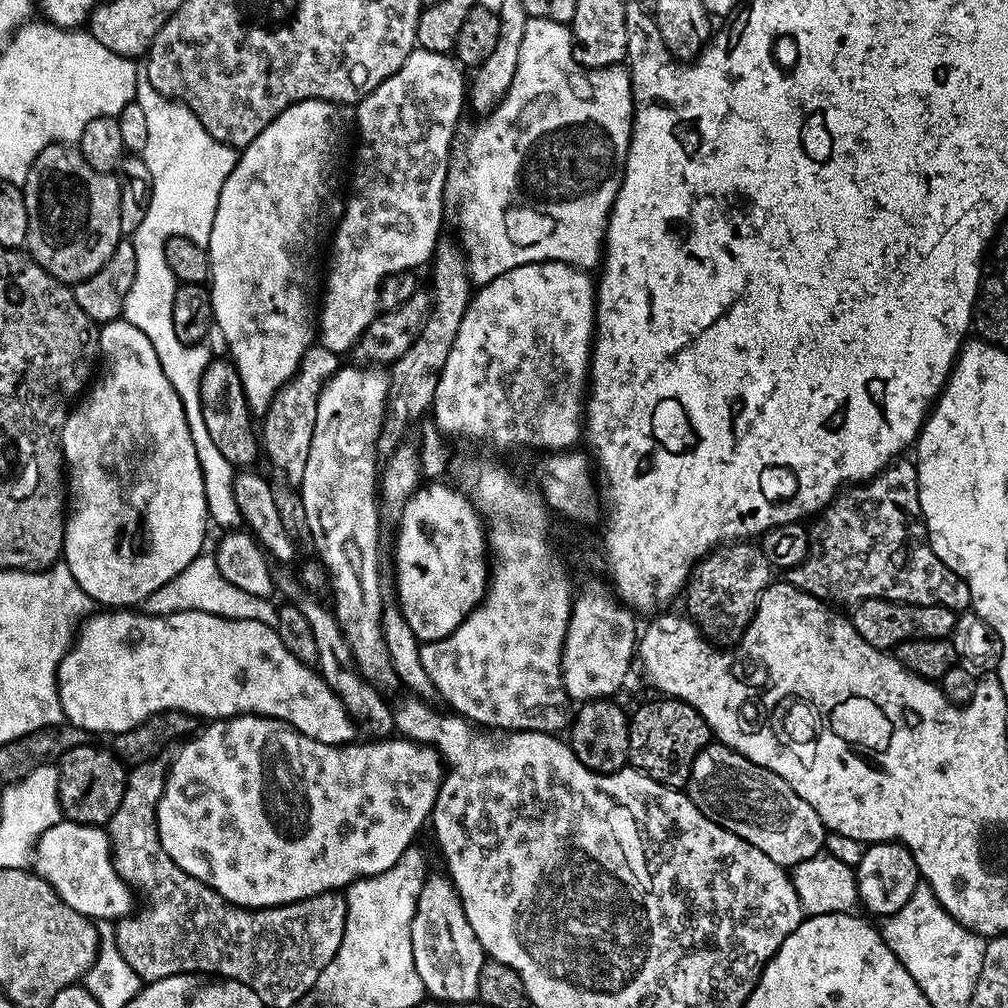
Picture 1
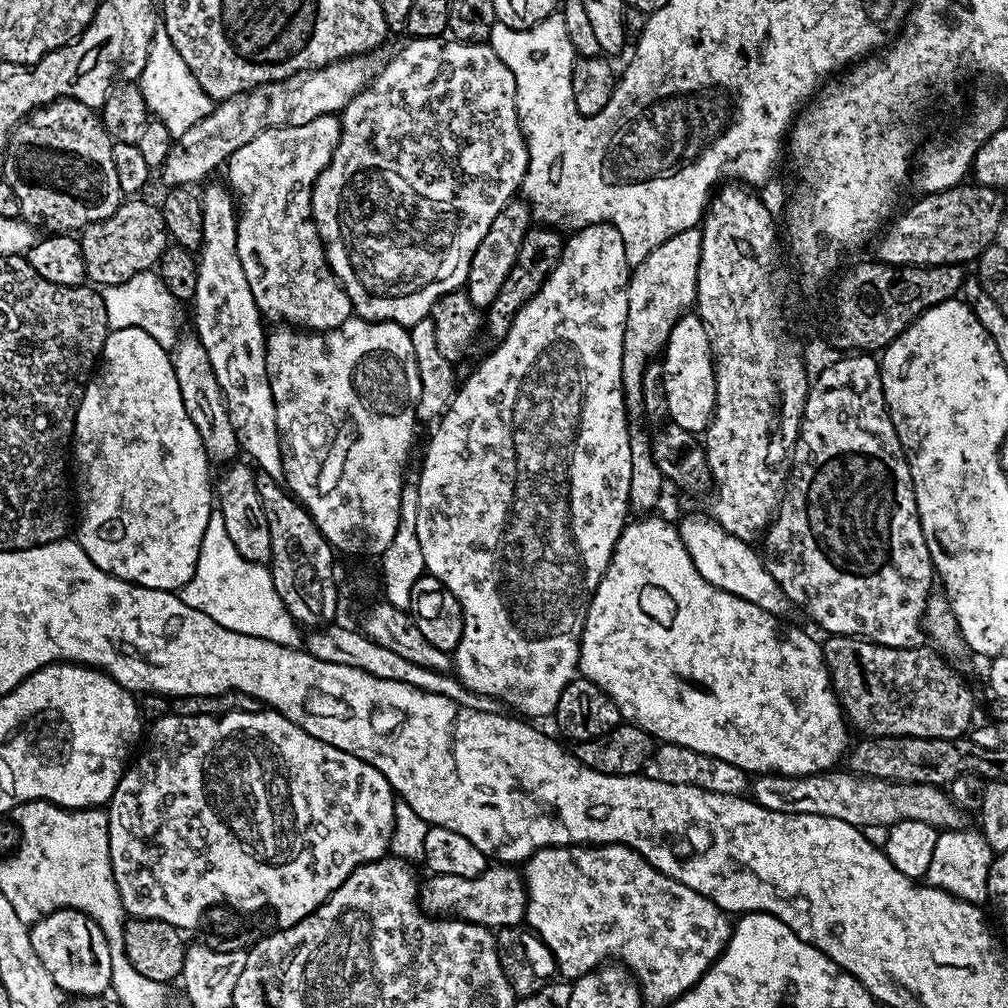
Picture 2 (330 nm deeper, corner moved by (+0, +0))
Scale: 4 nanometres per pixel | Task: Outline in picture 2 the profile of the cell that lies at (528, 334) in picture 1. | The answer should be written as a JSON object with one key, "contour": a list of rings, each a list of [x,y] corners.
{"contour":[[[591,224],[585,228],[577,228],[564,241],[564,249],[560,255],[560,261],[554,266],[554,270],[546,278],[546,282],[539,290],[532,293],[532,297],[525,302],[522,310],[513,318],[510,330],[506,338],[495,345],[496,348],[468,377],[463,377],[462,383],[457,387],[456,395],[452,397],[451,404],[445,410],[435,425],[436,433],[428,440],[428,449],[424,452],[424,465],[418,468],[418,506],[417,506],[417,536],[421,542],[422,558],[425,560],[424,571],[427,575],[438,578],[444,587],[454,594],[454,598],[459,602],[460,609],[464,615],[464,625],[462,626],[462,638],[458,642],[454,653],[454,675],[461,684],[470,689],[474,694],[482,694],[494,698],[501,705],[509,704],[513,713],[524,718],[536,718],[532,716],[551,717],[558,706],[558,698],[562,698],[562,690],[570,681],[577,679],[580,667],[580,635],[584,629],[584,615],[588,612],[588,604],[596,593],[596,587],[604,571],[608,568],[608,563],[612,561],[612,552],[616,548],[616,543],[620,537],[620,531],[624,525],[629,523],[630,509],[628,499],[630,498],[630,474],[632,473],[632,459],[630,458],[630,438],[628,437],[629,418],[628,412],[624,408],[624,391],[622,390],[622,334],[626,330],[626,294],[628,293],[628,277],[630,275],[630,265],[626,258],[626,246],[622,242],[622,234],[613,224]]]}

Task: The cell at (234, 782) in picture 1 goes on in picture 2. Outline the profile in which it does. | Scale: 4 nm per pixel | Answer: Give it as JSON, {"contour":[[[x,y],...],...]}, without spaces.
{"contour":[[[271,710],[225,712],[221,717],[169,714],[156,722],[156,731],[147,729],[146,739],[139,749],[140,757],[131,761],[106,805],[114,882],[129,917],[165,920],[178,929],[189,930],[198,927],[208,910],[217,906],[232,912],[260,912],[263,908],[269,908],[276,915],[277,925],[289,928],[291,924],[306,918],[318,905],[327,902],[330,894],[334,894],[334,890],[338,890],[338,886],[342,886],[342,882],[346,882],[358,866],[389,855],[394,830],[394,806],[398,797],[383,774],[374,770],[374,766],[362,762],[362,758],[354,758],[354,754],[346,754],[346,750],[338,750],[338,746],[330,746],[306,734],[306,730],[294,726],[294,722]]]}

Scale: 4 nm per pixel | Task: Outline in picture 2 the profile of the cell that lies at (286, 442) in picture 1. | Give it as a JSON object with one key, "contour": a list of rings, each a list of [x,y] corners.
{"contour":[[[331,115],[302,126],[271,128],[230,154],[226,171],[227,183],[238,205],[238,258],[242,258],[242,270],[246,273],[246,282],[250,282],[250,294],[254,294],[254,302],[265,321],[280,320],[276,322],[300,330],[331,332],[353,319],[350,298],[328,264],[324,243],[312,217],[312,187],[330,162],[332,149],[336,148],[339,137],[340,121]]]}

